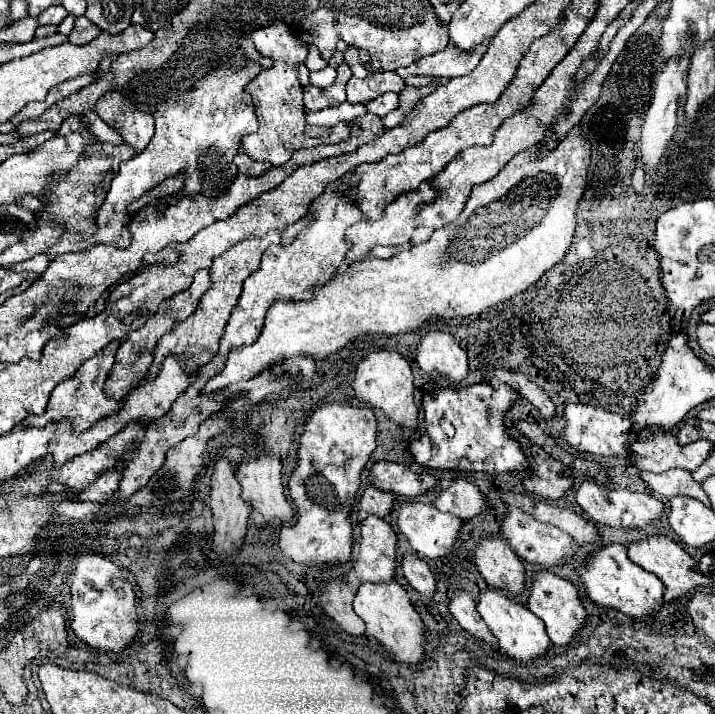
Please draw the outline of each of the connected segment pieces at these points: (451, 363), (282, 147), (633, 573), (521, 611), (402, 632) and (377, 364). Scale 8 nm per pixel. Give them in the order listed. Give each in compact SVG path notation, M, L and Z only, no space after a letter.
M432 331L418 343L416 361L426 373L440 373L452 383L468 375L468 359L458 341L448 331Z
M274 57L274 67L258 73L248 85L246 91L252 95L260 129L256 133L244 135L240 147L256 161L268 161L278 167L284 165L296 149L315 147L321 144L335 144L350 137L350 125L338 123L326 139L308 139L304 135L306 113L304 113L303 86L298 81L296 69L290 69L290 57Z
M620 543L604 545L604 547L592 551L586 557L586 563L582 567L578 567L576 571L578 571L582 589L586 591L588 599L592 599L594 603L604 605L604 607L618 609L628 617L634 617L634 619L646 617L662 605L662 593L664 593L662 581L654 573L648 573L642 567L638 567L636 563L632 563L626 555L626 547Z
M488 587L484 593L480 593L476 607L478 607L478 613L482 615L482 619L486 621L486 625L490 627L490 631L494 633L494 637L498 639L500 651L506 653L508 657L518 659L518 661L530 661L530 659L546 653L546 649L550 645L550 637L546 635L542 619L538 619L526 607L520 607L512 597L506 597L498 589Z
M394 579L388 583L362 583L354 597L354 611L366 623L366 635L376 637L396 661L420 663L424 653L424 623L412 607L406 591Z
M372 351L368 357L364 357L358 367L352 381L352 389L360 401L366 401L374 407L380 407L386 411L386 415L400 423L406 429L414 429L418 425L418 407L414 405L414 383L412 383L412 371L408 361L396 353L396 351Z

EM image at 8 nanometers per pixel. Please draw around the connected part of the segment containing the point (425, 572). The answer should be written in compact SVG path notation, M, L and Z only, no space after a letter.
M406 555L402 559L402 573L406 577L406 581L422 595L434 595L436 583L434 583L434 575L428 567L428 563L416 555Z

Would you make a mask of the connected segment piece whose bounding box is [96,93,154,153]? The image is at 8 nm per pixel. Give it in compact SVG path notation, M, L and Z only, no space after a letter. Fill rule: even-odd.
M106 93L96 103L96 113L136 151L144 151L154 135L154 117L134 111L132 101L120 93Z

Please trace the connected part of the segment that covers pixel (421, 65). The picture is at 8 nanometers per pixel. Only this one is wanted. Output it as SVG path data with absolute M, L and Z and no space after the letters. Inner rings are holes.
M448 45L446 51L422 57L408 67L400 67L398 73L402 73L402 77L430 75L430 77L450 77L452 79L452 77L470 73L478 65L484 51L486 47L482 45L482 49L476 49L474 53L458 53L458 49Z

